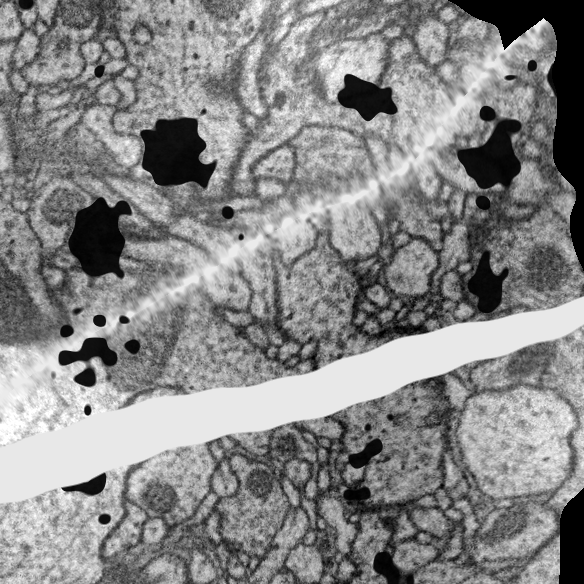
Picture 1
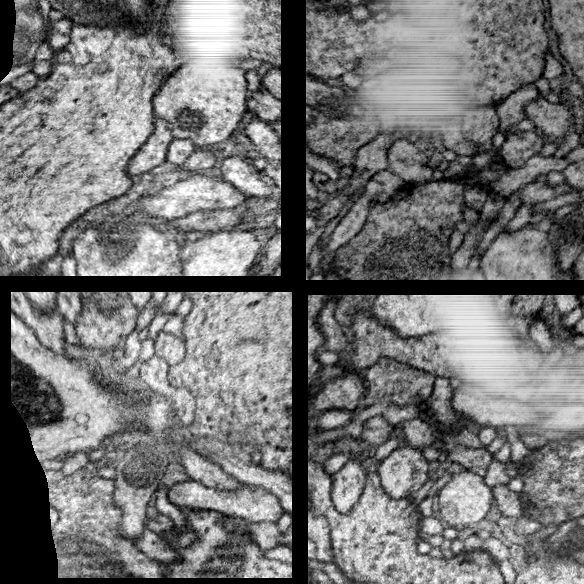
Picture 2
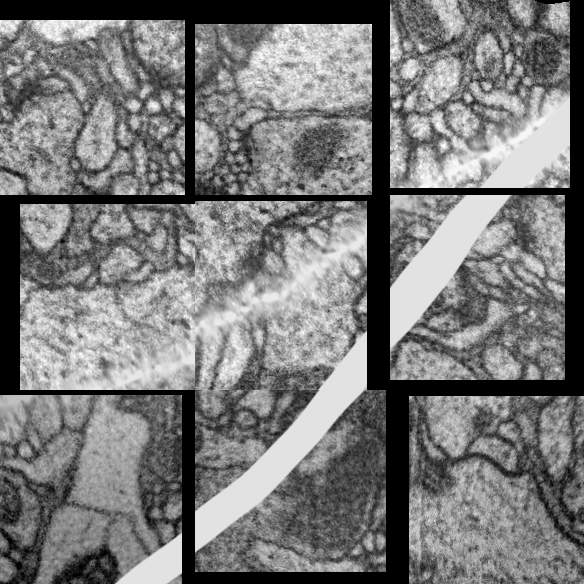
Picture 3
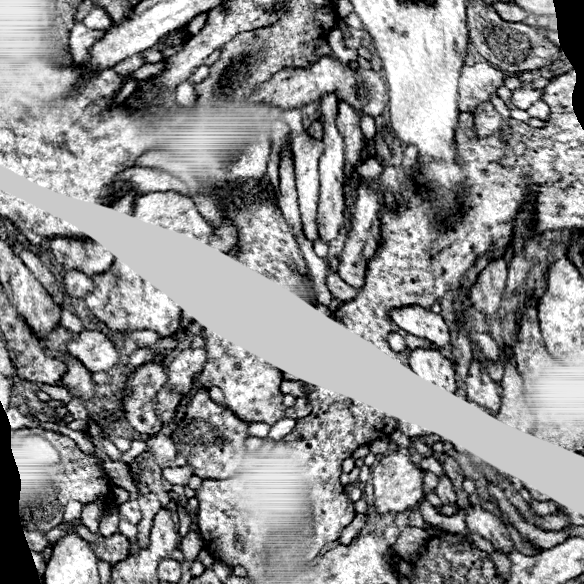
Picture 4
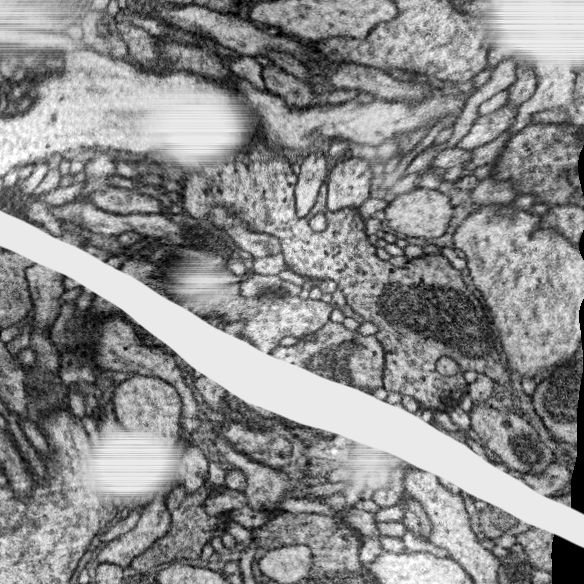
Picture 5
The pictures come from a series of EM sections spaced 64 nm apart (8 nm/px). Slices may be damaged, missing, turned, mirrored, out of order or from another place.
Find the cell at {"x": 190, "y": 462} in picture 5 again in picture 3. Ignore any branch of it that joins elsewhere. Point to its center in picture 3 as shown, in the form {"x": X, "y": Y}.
{"x": 499, "y": 360}

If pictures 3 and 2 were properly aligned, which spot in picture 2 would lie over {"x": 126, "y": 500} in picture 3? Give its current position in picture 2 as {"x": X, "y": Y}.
{"x": 110, "y": 433}

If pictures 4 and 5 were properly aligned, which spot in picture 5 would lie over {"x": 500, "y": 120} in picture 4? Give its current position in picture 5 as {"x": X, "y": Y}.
{"x": 131, "y": 22}

